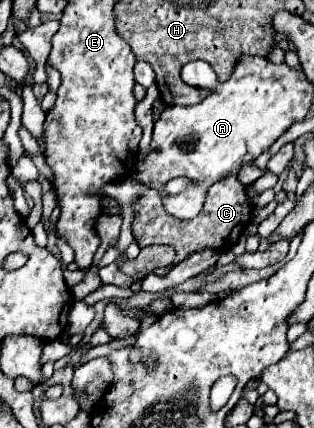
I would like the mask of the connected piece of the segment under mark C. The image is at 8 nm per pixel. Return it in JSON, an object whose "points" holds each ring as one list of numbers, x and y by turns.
{"points":[[225,176,223,180,215,182,209,188,207,200,203,210,193,218,193,220,177,220,169,214,165,214,163,206,161,206,161,196,155,190,145,190,141,192,135,200,133,200,133,236,137,240,137,244,149,246,149,244,169,244,175,248,177,256,173,260,171,266,165,268,155,268,157,276,167,276,171,272,171,268,179,262,183,262,187,256,211,248,217,252,229,250,241,236,241,232,245,230,245,226,251,222,251,214,253,214,253,204,245,192,245,186,237,180,237,176]]}

